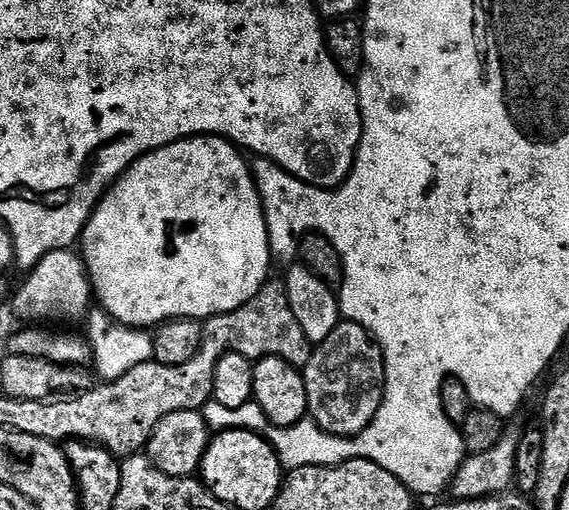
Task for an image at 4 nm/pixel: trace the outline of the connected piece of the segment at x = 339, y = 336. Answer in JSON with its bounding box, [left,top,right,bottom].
[303,320,385,437]

